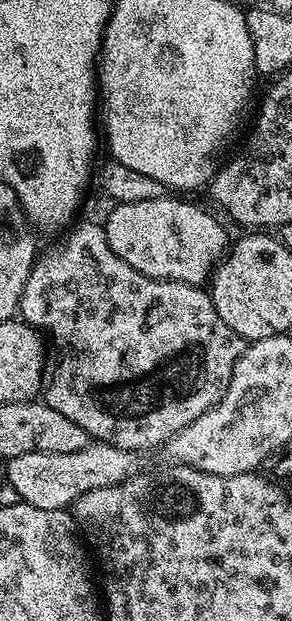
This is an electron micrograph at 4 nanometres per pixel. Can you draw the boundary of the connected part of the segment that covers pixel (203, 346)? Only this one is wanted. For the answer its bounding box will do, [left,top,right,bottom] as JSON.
[18,220,244,453]

